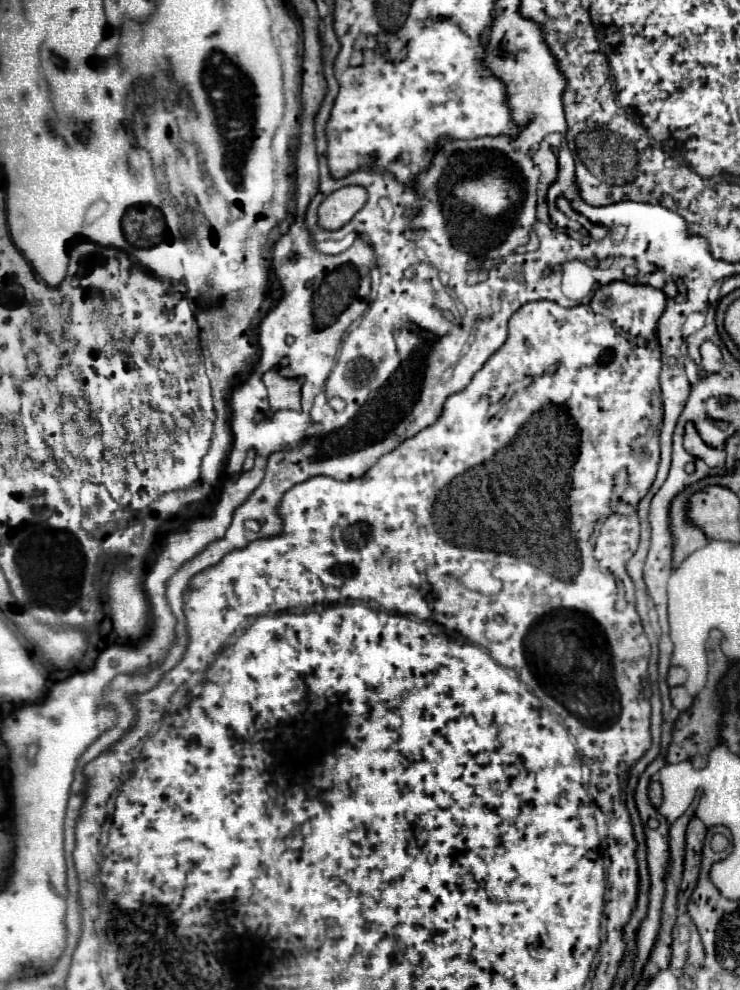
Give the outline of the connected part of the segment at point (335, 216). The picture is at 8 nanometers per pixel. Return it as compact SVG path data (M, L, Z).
M351 184L335 190L325 202L321 204L319 210L319 222L327 230L339 230L345 226L357 210L363 208L367 202L367 190L363 186Z

